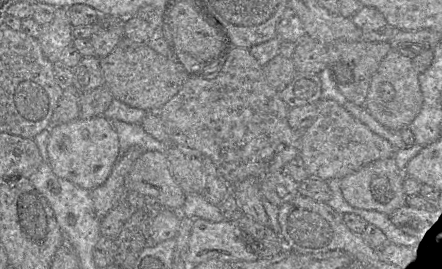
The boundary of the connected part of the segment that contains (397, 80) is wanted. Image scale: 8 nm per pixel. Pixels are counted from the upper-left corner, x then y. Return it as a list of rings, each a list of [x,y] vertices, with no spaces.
[[[392,49],[371,79],[365,108],[379,123],[391,130],[408,128],[423,105],[418,76],[412,59]]]

